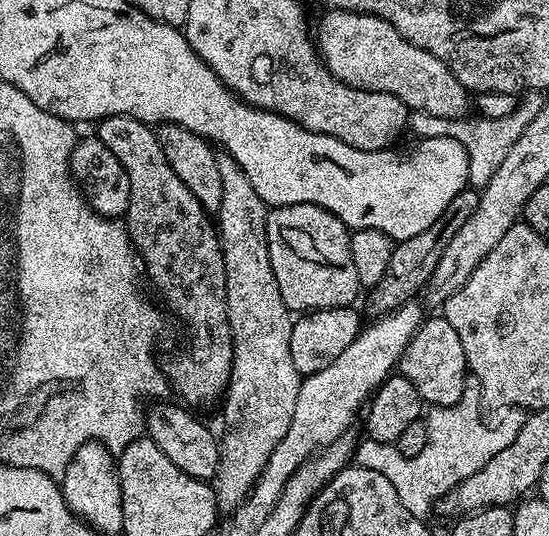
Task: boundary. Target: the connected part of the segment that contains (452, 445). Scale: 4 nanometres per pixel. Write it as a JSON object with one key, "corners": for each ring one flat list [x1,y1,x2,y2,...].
{"corners":[[473,375,465,379,464,395,455,405,439,405,425,414,428,441,424,443,424,451,420,455,405,457,393,444,385,445,379,441,362,439,354,446,353,464,380,471,392,487,396,487,396,495,400,495,400,503,412,511,412,515,429,518,430,508,437,506,442,496,452,487,464,483,468,475,476,475,492,455,504,451,516,439,516,431,524,427,527,414,521,409,507,409,501,414,502,422,498,429,482,422,482,396,480,383]]}

